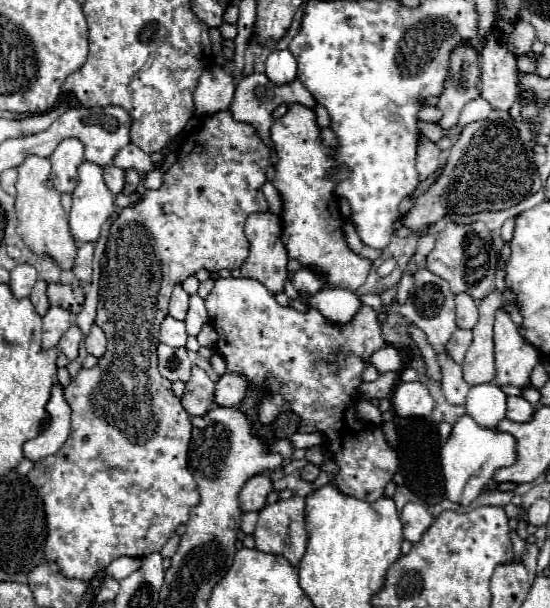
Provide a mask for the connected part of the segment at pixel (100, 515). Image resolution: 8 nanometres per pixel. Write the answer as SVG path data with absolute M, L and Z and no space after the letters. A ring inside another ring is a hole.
M219 111L215 115L207 115L201 119L199 127L191 131L183 145L179 147L179 155L175 165L171 165L165 175L163 175L163 185L157 191L145 189L141 193L141 199L125 209L121 209L119 217L113 221L111 231L109 231L109 241L107 241L107 267L101 273L101 289L99 289L99 305L97 305L97 317L95 323L105 331L107 335L107 351L105 355L99 357L97 365L91 369L81 369L75 375L75 381L65 389L65 401L71 407L71 435L63 443L63 447L55 453L49 455L33 465L33 471L29 471L29 481L39 489L39 495L43 499L45 507L45 519L47 519L47 543L45 543L45 559L55 561L65 577L77 577L77 579L93 579L93 575L101 569L105 569L113 559L127 555L127 557L147 557L155 551L161 551L165 541L175 535L177 525L187 523L189 519L189 509L199 503L199 491L193 475L187 469L187 451L189 451L189 441L191 441L191 417L187 411L181 407L181 401L175 397L171 391L171 381L161 377L157 371L157 345L159 345L159 325L163 323L167 315L167 305L169 305L169 295L173 287L187 277L195 275L199 269L207 269L209 273L219 273L223 269L237 269L249 255L249 245L243 235L243 225L245 217L251 213L265 213L267 211L267 201L261 191L267 173L267 167L271 165L271 149L265 145L265 141L257 135L257 129L251 123L241 123L235 121L231 111Z

